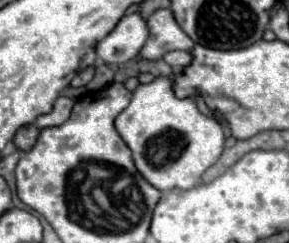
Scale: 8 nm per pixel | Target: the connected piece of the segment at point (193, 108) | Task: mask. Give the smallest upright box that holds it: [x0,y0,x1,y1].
[115,77,225,191]

